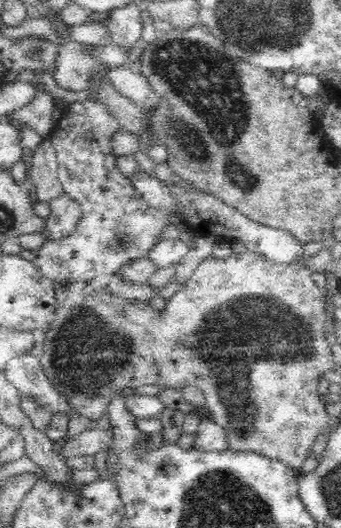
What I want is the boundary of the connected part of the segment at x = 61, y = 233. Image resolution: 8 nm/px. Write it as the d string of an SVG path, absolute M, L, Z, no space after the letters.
M63 194L49 205L51 212L48 219L45 220L48 239L59 241L73 235L82 219L82 212L78 204L74 204L66 194Z

